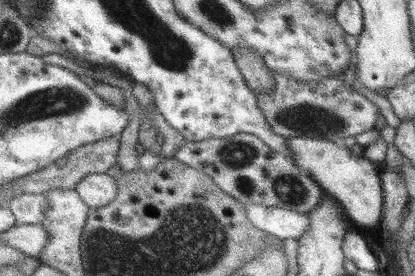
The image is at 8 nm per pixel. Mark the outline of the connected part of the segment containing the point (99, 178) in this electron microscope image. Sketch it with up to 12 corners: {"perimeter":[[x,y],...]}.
{"perimeter":[[106,173],[83,176],[74,190],[90,209],[111,202],[116,182]]}

